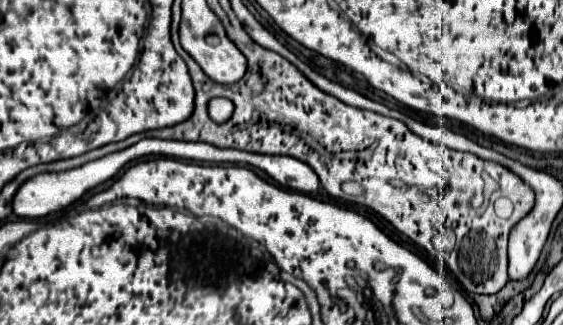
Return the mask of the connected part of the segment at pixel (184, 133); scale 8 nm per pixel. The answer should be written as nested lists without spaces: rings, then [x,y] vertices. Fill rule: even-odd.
[[[235,31],[235,33],[239,37],[237,45],[241,45],[241,51],[247,55],[247,61],[249,61],[249,69],[247,69],[245,77],[237,83],[239,93],[233,93],[229,85],[223,87],[219,83],[213,83],[209,77],[205,77],[205,73],[201,73],[201,67],[197,63],[187,65],[189,73],[193,77],[193,85],[195,85],[195,111],[193,111],[193,115],[175,127],[165,127],[165,129],[157,129],[157,131],[131,135],[129,139],[125,139],[121,143],[109,143],[111,153],[121,151],[129,145],[135,145],[143,137],[157,137],[157,139],[179,139],[179,141],[203,141],[203,143],[209,143],[215,147],[241,149],[241,151],[251,151],[251,153],[291,155],[291,157],[307,163],[317,173],[321,185],[325,187],[325,191],[331,197],[359,203],[359,205],[365,205],[365,207],[377,211],[397,231],[407,235],[413,243],[427,249],[429,253],[431,253],[431,241],[433,241],[435,233],[451,227],[455,237],[457,237],[457,243],[455,243],[453,251],[443,253],[443,259],[467,293],[495,295],[507,285],[507,281],[509,281],[509,275],[507,275],[509,233],[525,215],[531,213],[531,209],[535,205],[535,193],[525,181],[521,181],[521,177],[517,177],[515,173],[511,173],[509,169],[505,169],[503,165],[499,165],[495,161],[485,161],[485,159],[475,157],[473,153],[453,151],[453,149],[447,149],[445,145],[423,141],[419,135],[411,133],[403,121],[389,119],[389,117],[373,113],[373,111],[355,109],[355,107],[339,101],[337,97],[323,93],[285,57],[277,55],[275,51],[263,49],[253,39],[249,39],[245,33],[239,33],[239,31]],[[213,97],[227,97],[233,101],[235,111],[233,111],[229,121],[215,123],[209,119],[207,103]],[[345,181],[359,183],[363,187],[363,193],[361,195],[343,193],[341,183],[345,183]],[[499,197],[507,197],[513,201],[515,211],[513,211],[511,219],[499,219],[495,215],[493,203]]]

